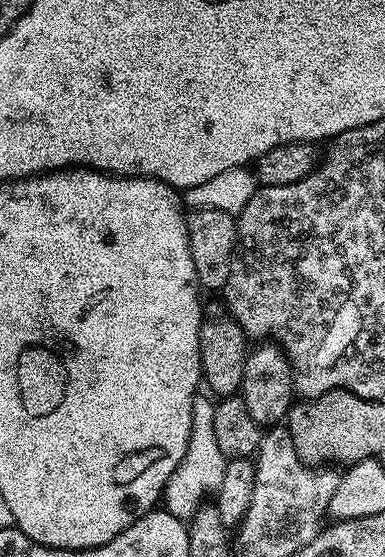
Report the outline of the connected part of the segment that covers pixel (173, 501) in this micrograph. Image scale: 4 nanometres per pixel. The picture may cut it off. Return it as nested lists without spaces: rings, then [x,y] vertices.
[[[197,394],[193,402],[193,426],[190,427],[189,446],[185,458],[178,464],[178,468],[170,475],[164,492],[164,509],[182,520],[189,520],[198,512],[204,503],[203,498],[214,495],[223,482],[228,457],[225,456],[214,437],[214,413],[215,404],[203,396]]]

